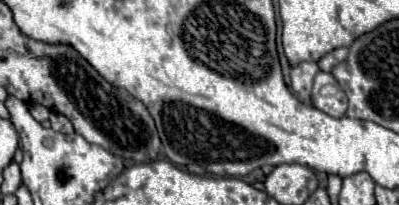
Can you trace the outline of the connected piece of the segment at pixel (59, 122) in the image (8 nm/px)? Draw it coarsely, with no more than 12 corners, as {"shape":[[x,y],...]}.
{"shape":[[51,112],[51,128],[64,134],[75,132],[70,120]]}

